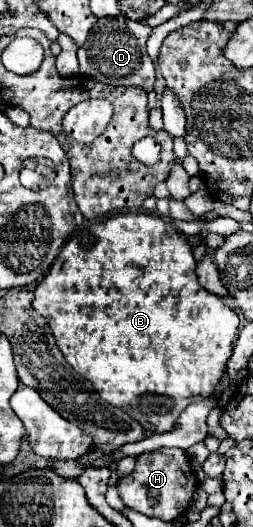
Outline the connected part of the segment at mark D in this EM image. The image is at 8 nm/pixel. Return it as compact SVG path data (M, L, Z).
M98 19L92 27L86 47L78 49L80 73L110 85L138 85L144 91L154 87L154 63L146 53L146 39L152 29L132 19Z

